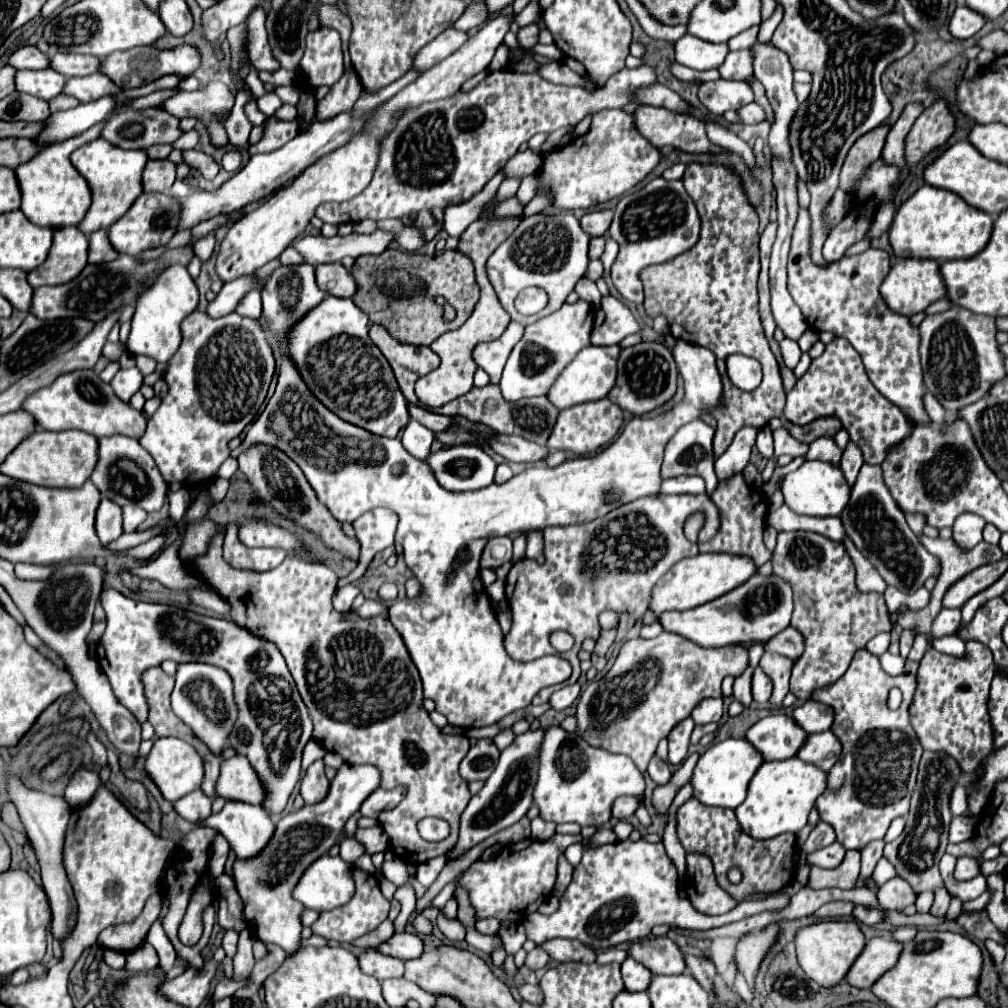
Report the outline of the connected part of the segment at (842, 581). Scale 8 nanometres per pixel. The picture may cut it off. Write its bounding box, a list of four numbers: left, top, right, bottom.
[773,532,891,700]

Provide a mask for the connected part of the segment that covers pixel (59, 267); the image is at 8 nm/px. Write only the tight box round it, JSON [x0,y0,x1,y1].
[27,228,89,286]

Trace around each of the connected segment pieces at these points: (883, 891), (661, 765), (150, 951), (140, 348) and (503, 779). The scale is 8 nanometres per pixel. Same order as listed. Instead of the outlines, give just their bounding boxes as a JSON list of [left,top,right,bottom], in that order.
[[877,878,915,910],[647,754,671,784],[125,942,159,972],[125,266,199,362],[449,728,543,858]]

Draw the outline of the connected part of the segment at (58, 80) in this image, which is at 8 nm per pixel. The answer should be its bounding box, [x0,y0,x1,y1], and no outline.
[15,70,67,100]

